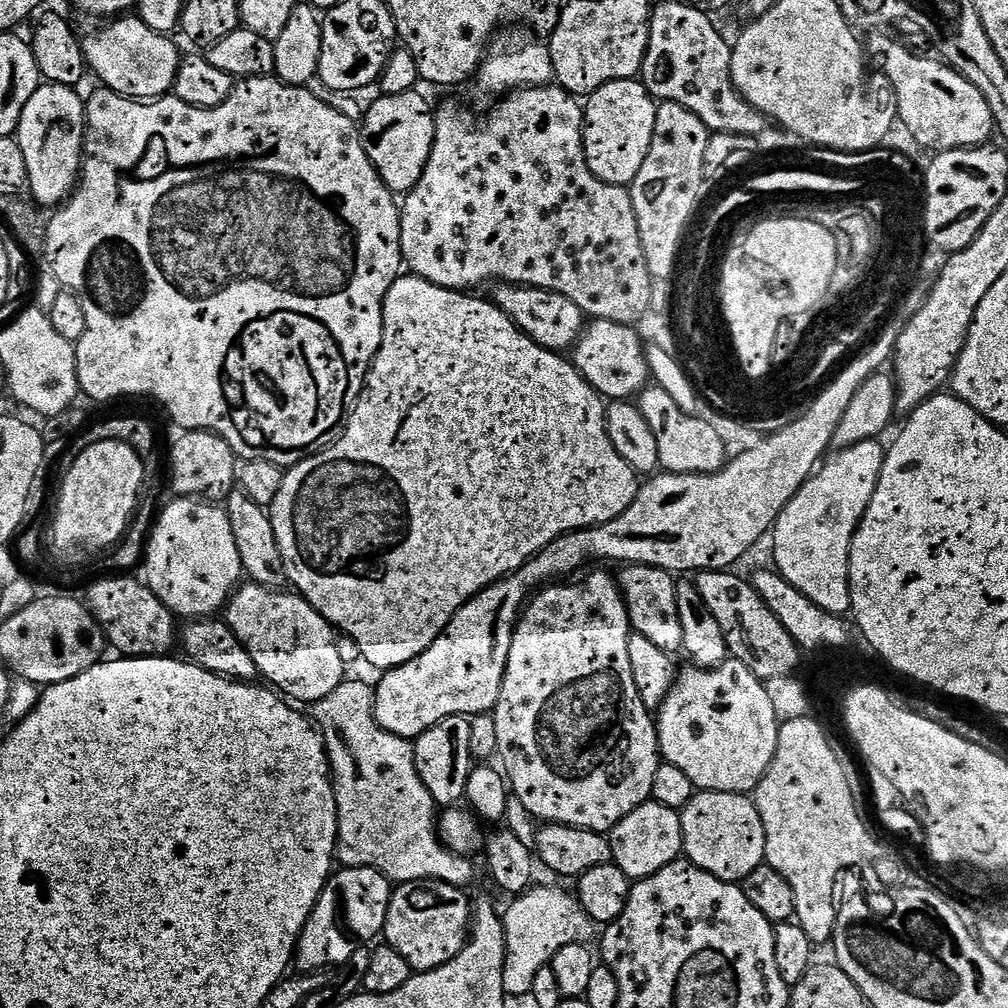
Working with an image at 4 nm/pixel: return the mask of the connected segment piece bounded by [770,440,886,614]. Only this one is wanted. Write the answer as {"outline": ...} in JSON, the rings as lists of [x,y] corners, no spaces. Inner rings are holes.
{"outline":[[[864,440],[835,454],[832,461],[829,459],[819,471],[809,476],[796,497],[785,506],[770,539],[775,571],[822,610],[844,614],[852,607],[848,589],[852,535],[876,489],[886,448],[876,440]]]}

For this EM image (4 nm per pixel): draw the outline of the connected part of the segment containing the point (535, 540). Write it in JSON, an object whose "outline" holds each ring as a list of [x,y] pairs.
{"outline":[[[411,274],[401,275],[390,286],[390,290],[384,299],[384,333],[382,334],[382,346],[378,354],[372,359],[372,366],[368,369],[368,376],[364,379],[364,388],[360,392],[360,397],[356,400],[356,405],[352,408],[352,417],[348,419],[348,425],[344,427],[344,432],[328,448],[323,448],[315,456],[308,456],[302,462],[298,462],[293,468],[284,472],[284,481],[270,506],[270,515],[274,534],[278,542],[278,550],[282,554],[284,563],[284,575],[287,583],[305,600],[310,606],[329,621],[332,627],[339,630],[343,635],[354,638],[358,642],[361,657],[365,661],[369,660],[374,667],[379,670],[387,670],[402,666],[410,662],[416,655],[422,654],[431,644],[438,639],[439,634],[446,630],[447,624],[454,618],[456,611],[474,598],[484,588],[490,587],[493,583],[503,579],[504,576],[516,572],[532,556],[536,556],[548,544],[554,542],[560,536],[577,532],[580,529],[593,528],[596,525],[610,522],[618,518],[634,502],[637,492],[640,491],[641,481],[636,481],[637,469],[633,465],[624,461],[622,453],[616,449],[612,439],[608,436],[608,418],[606,415],[606,404],[599,392],[595,392],[587,382],[580,377],[580,371],[576,365],[569,362],[563,355],[551,352],[549,348],[543,348],[534,343],[533,340],[522,330],[506,313],[496,307],[495,303],[484,300],[475,300],[475,295],[465,294],[460,290],[450,288],[440,288],[437,284],[432,284],[428,280],[423,280],[420,276]]]}

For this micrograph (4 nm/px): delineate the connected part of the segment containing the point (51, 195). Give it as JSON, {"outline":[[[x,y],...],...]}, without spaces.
{"outline":[[[51,82],[40,85],[20,115],[18,139],[28,163],[31,195],[41,205],[60,206],[69,199],[74,181],[82,171],[82,141],[86,123],[86,104],[69,85]]]}

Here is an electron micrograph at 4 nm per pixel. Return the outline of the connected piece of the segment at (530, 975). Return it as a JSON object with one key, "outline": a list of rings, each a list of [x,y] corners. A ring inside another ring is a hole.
{"outline":[[[532,886],[527,889],[522,895],[519,895],[512,905],[508,909],[503,909],[502,919],[504,921],[504,969],[502,970],[502,986],[504,987],[505,993],[509,997],[512,996],[524,996],[527,997],[532,990],[532,979],[534,979],[535,974],[538,970],[549,967],[554,958],[554,954],[558,954],[558,950],[562,950],[562,946],[570,946],[571,944],[582,944],[585,943],[589,938],[588,935],[591,934],[592,928],[594,929],[593,921],[589,920],[588,916],[584,913],[583,908],[580,906],[579,900],[576,899],[575,895],[571,891],[563,892],[560,888],[536,888],[537,886]]]}

